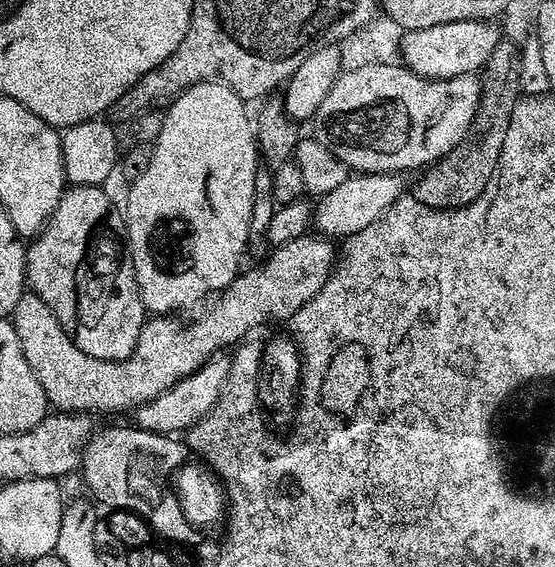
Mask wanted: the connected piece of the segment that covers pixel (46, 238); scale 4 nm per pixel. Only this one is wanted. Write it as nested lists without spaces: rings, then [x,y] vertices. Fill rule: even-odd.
[[[99,186],[69,187],[45,223],[42,235],[39,235],[25,251],[25,279],[29,289],[54,312],[54,316],[58,317],[63,331],[67,334],[73,331],[75,321],[72,271],[81,259],[88,227],[92,226],[92,222],[100,217],[101,211],[110,203],[110,198],[105,192],[106,190]]]

